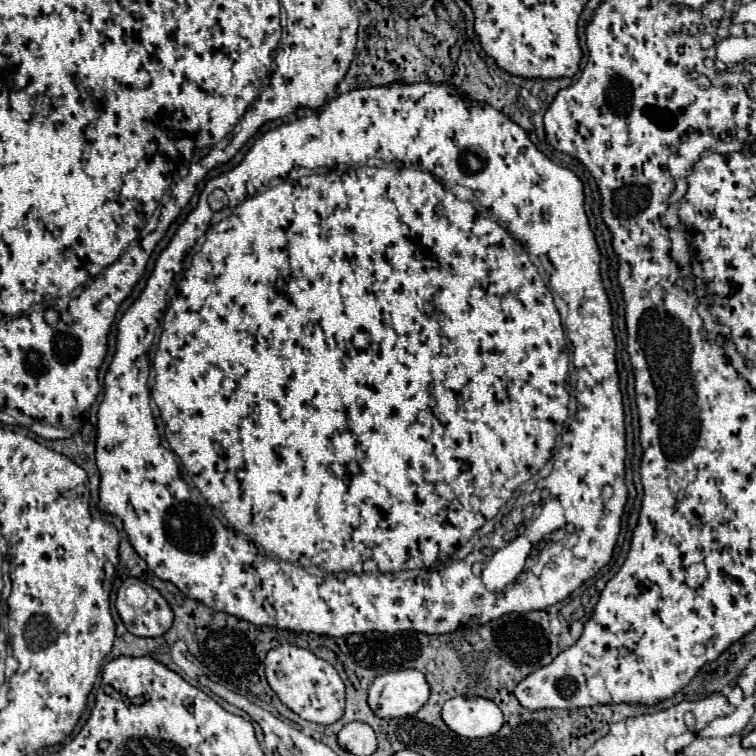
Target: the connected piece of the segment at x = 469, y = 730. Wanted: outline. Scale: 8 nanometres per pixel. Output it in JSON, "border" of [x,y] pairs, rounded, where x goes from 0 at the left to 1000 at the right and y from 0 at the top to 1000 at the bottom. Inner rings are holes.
{"border":[[[604,921],[586,931],[586,955],[612,976],[652,974],[665,960],[665,944],[657,931],[634,921]]]}

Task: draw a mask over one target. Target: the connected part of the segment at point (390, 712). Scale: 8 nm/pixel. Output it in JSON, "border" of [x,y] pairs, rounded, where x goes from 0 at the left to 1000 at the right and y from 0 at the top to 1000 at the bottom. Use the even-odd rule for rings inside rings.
{"border":[[[552,886],[515,889],[488,907],[488,937],[496,947],[517,952],[549,944],[567,926],[567,905]]]}

